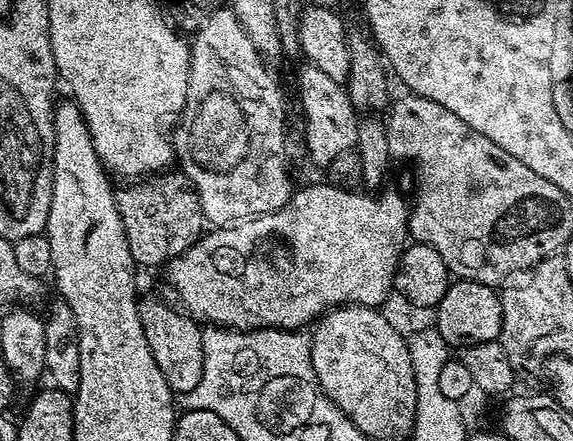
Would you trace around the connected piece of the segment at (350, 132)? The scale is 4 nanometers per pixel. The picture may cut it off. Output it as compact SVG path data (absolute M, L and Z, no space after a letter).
M309 63L303 66L298 73L298 101L306 112L306 156L309 163L325 167L336 159L336 155L351 152L357 146L360 113L339 82L328 79L320 67Z

